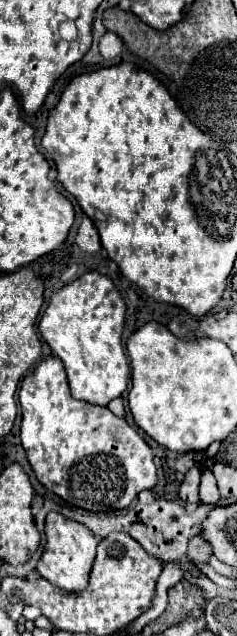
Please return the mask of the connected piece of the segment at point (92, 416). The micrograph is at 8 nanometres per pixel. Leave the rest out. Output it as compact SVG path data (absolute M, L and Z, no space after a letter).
M57 357L43 359L33 375L27 375L19 389L19 403L23 411L21 421L21 443L27 453L29 465L37 481L53 491L63 501L87 509L91 513L119 511L131 505L131 501L145 489L153 489L157 483L157 469L153 463L151 447L145 439L121 417L113 415L107 407L91 405L79 399L73 399L69 393L67 377L63 363Z

